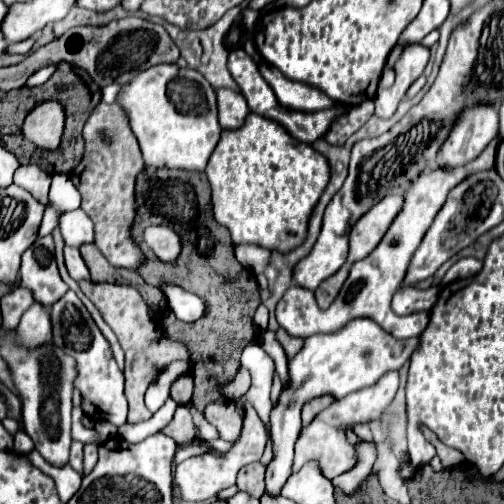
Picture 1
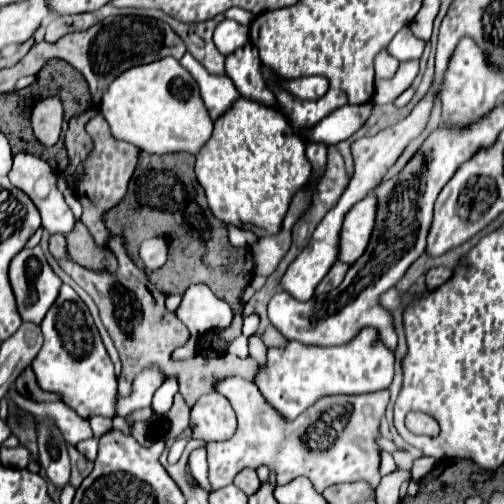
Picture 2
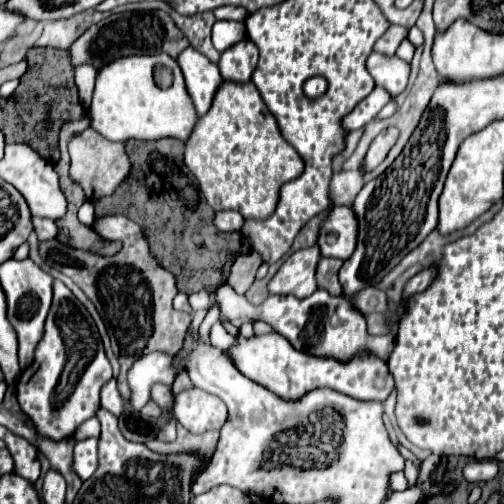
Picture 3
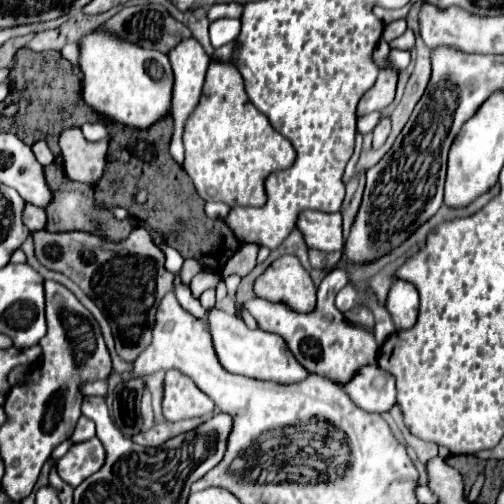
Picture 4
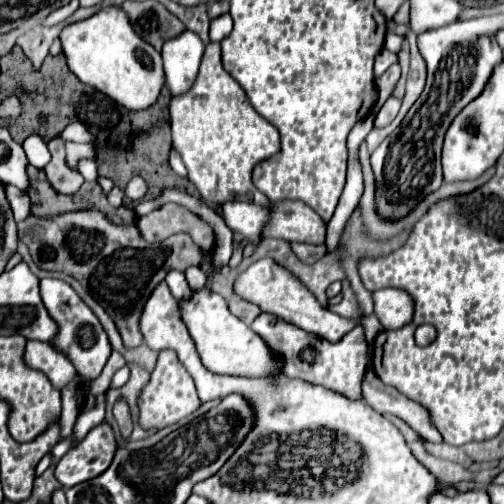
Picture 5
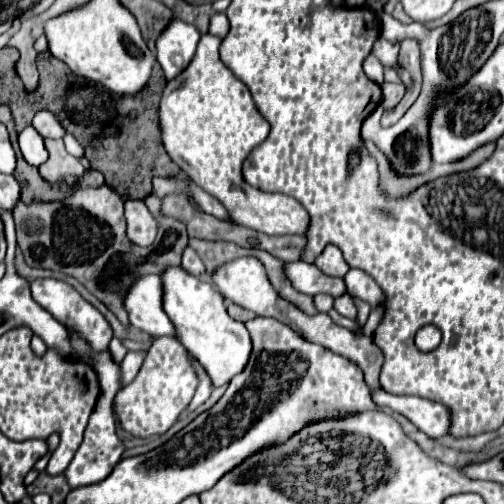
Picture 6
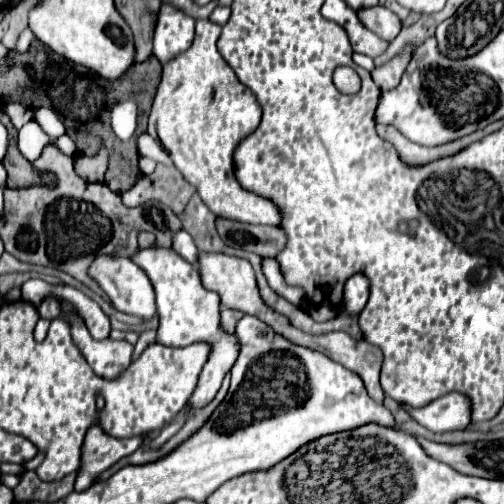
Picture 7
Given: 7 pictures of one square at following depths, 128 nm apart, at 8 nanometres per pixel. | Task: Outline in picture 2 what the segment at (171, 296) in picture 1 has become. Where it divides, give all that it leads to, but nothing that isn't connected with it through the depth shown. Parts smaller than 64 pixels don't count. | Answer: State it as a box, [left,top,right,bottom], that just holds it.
[176,286,232,336]

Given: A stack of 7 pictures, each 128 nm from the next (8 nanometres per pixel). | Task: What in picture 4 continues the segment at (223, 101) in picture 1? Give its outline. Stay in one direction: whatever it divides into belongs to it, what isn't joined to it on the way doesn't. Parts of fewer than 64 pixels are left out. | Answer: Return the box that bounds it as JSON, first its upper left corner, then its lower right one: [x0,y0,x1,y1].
[168,40,210,164]

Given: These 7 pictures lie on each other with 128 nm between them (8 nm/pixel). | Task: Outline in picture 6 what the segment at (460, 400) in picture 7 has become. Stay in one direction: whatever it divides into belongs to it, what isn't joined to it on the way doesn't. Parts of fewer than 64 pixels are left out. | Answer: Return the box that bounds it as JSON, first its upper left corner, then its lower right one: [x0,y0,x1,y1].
[372,388,450,438]

